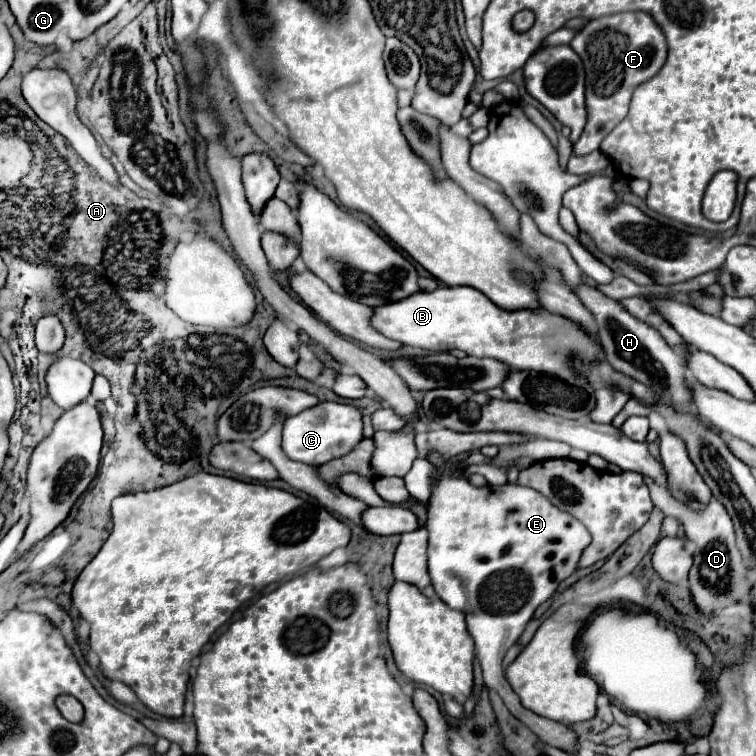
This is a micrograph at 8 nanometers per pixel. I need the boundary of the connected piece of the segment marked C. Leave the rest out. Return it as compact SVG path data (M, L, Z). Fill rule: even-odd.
M320 402L296 416L286 418L282 430L282 450L290 460L320 466L352 452L354 446L364 440L362 426L362 412L356 406L340 402Z

